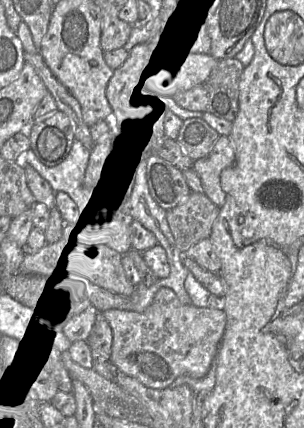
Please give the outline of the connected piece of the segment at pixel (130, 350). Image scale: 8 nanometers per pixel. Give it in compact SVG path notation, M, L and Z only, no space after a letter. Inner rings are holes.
M168 287L160 288L143 312L111 309L102 316L112 330L109 361L152 389L167 388L183 375L203 378L217 354L226 326L223 310L183 304Z

